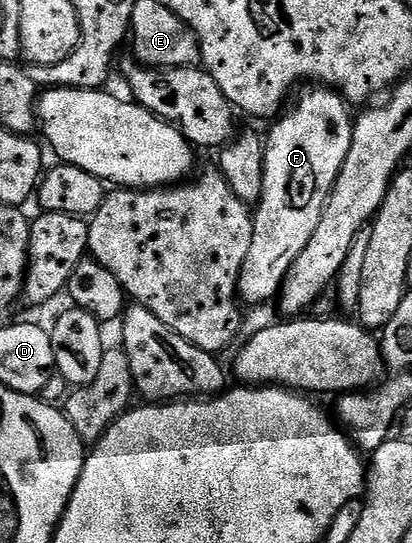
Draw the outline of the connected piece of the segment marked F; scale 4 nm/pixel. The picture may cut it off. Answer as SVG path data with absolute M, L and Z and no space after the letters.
M330 88L308 90L311 91L291 111L288 109L265 137L263 195L257 203L259 211L256 209L253 214L255 230L251 234L251 247L243 270L239 273L237 291L238 297L251 306L259 306L270 298L272 301L278 295L289 268L295 263L297 256L301 256L313 232L317 230L317 224L323 219L323 207L331 197L331 190L341 172L345 156L349 156L349 144L353 140L353 114L347 111L350 110L348 103L344 102L342 94Z

